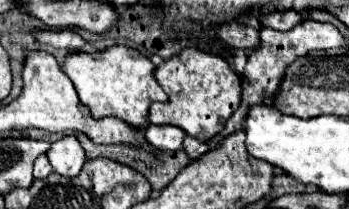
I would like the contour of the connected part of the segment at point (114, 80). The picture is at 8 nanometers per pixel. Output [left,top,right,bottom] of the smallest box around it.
[61,45,167,129]

